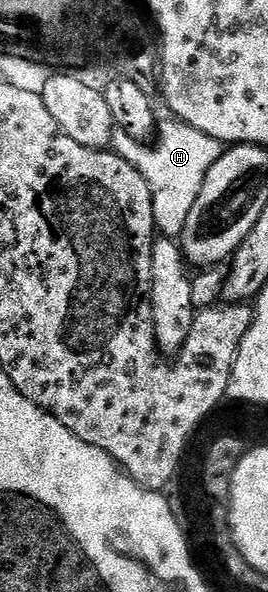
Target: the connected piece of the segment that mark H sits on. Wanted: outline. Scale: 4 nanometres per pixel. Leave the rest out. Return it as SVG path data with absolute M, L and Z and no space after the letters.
M178 119L170 120L158 126L159 138L156 139L155 145L134 141L128 133L119 131L113 138L113 149L119 156L124 157L149 185L153 197L153 219L156 230L162 236L177 239L185 231L185 219L189 219L189 211L193 211L193 203L197 203L197 195L201 195L201 187L205 183L205 175L209 173L209 167L213 167L213 163L221 157L225 146L223 142L213 139L213 135L205 135L205 131L197 131L197 127L189 127Z

